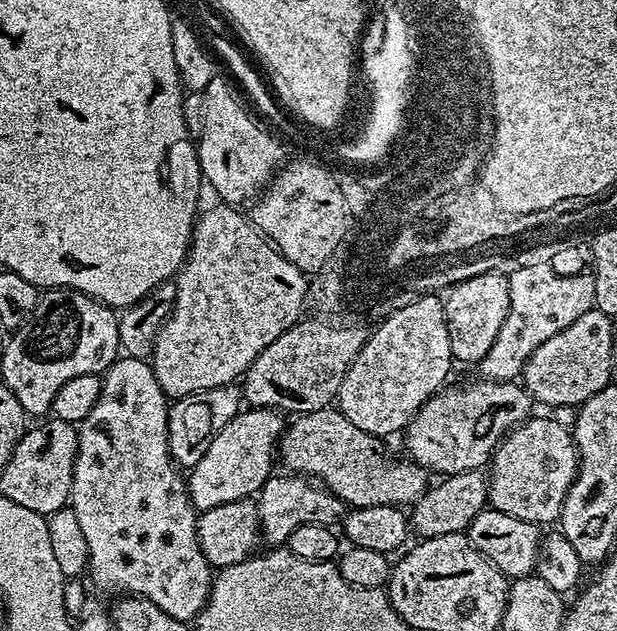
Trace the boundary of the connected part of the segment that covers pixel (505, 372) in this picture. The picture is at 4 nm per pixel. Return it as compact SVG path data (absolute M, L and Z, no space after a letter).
M551 264L536 267L523 267L507 274L510 287L510 307L506 319L502 323L502 331L498 331L498 339L494 339L494 347L486 351L486 355L478 362L479 376L489 381L511 381L519 378L524 371L524 365L550 339L550 335L558 335L558 331L566 331L574 319L582 319L586 311L594 308L595 275L592 271L586 273L559 273Z

